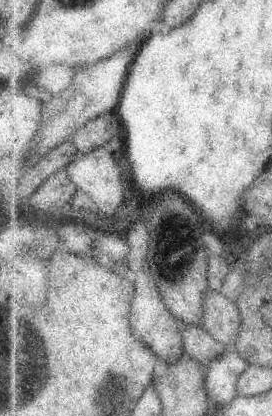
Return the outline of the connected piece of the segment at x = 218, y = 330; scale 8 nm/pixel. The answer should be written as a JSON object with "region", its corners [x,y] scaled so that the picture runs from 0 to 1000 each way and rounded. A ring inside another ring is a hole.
{"region":[[[757,700],[757,772],[750,786],[838,832],[879,822],[897,757],[871,726],[813,700]]]}

